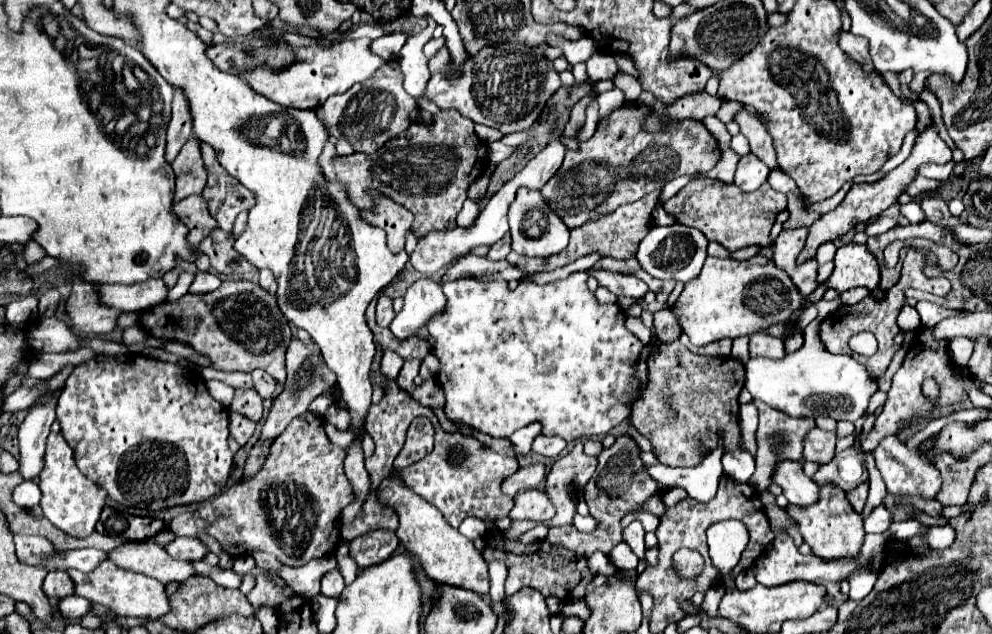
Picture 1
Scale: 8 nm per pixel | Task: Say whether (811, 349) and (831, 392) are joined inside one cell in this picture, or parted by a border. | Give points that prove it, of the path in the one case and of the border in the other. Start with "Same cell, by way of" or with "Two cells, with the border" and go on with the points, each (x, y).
Same cell, by way of (812, 371)

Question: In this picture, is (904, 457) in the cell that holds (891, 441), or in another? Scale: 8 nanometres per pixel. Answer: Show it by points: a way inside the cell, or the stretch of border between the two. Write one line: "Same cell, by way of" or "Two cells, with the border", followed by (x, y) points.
Same cell, by way of (896, 449)

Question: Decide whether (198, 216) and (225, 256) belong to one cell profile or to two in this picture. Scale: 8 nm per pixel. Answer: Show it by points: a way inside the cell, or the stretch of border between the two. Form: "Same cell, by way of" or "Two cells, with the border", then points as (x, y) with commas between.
Two cells, with the border (196, 249), (199, 246), (199, 243), (209, 233), (213, 232), (217, 227)

